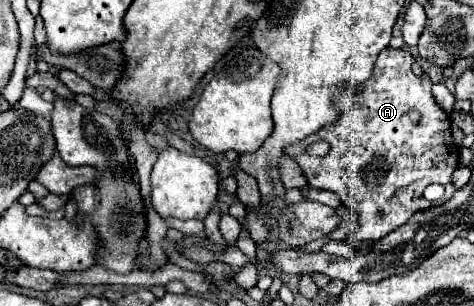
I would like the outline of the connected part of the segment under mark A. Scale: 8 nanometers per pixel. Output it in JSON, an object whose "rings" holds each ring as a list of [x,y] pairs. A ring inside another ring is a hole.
{"rings":[[[388,46],[382,50],[372,80],[368,80],[360,92],[344,90],[340,98],[340,120],[320,128],[320,132],[288,150],[288,156],[292,156],[306,174],[310,188],[338,194],[358,216],[360,226],[348,244],[380,240],[402,226],[414,212],[434,206],[434,202],[424,198],[424,190],[430,184],[442,184],[446,188],[438,200],[440,204],[456,192],[452,172],[458,168],[458,150],[452,138],[452,122],[448,112],[442,110],[432,96],[430,76],[426,72],[422,76],[414,74],[414,62],[414,54],[404,48]],[[320,140],[330,144],[330,152],[326,156],[308,156],[306,148]],[[378,212],[384,212],[384,216],[378,218]]]}

